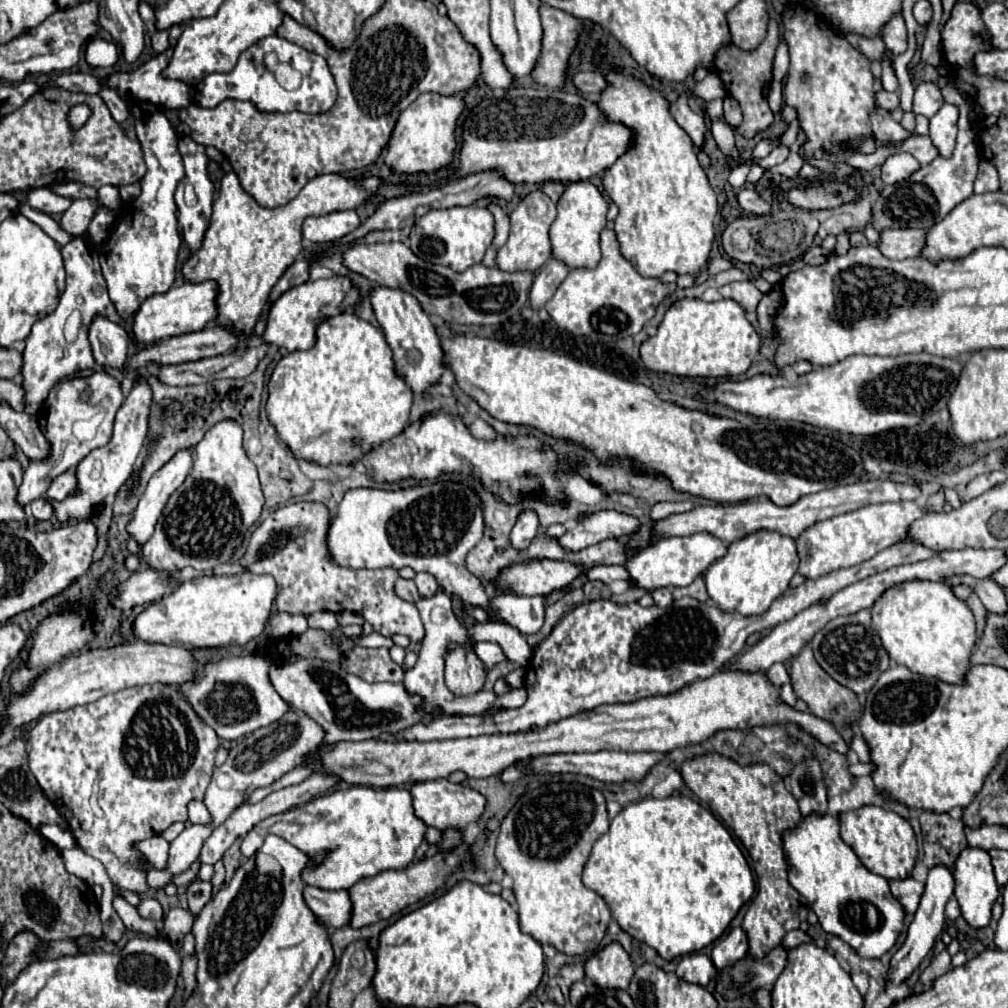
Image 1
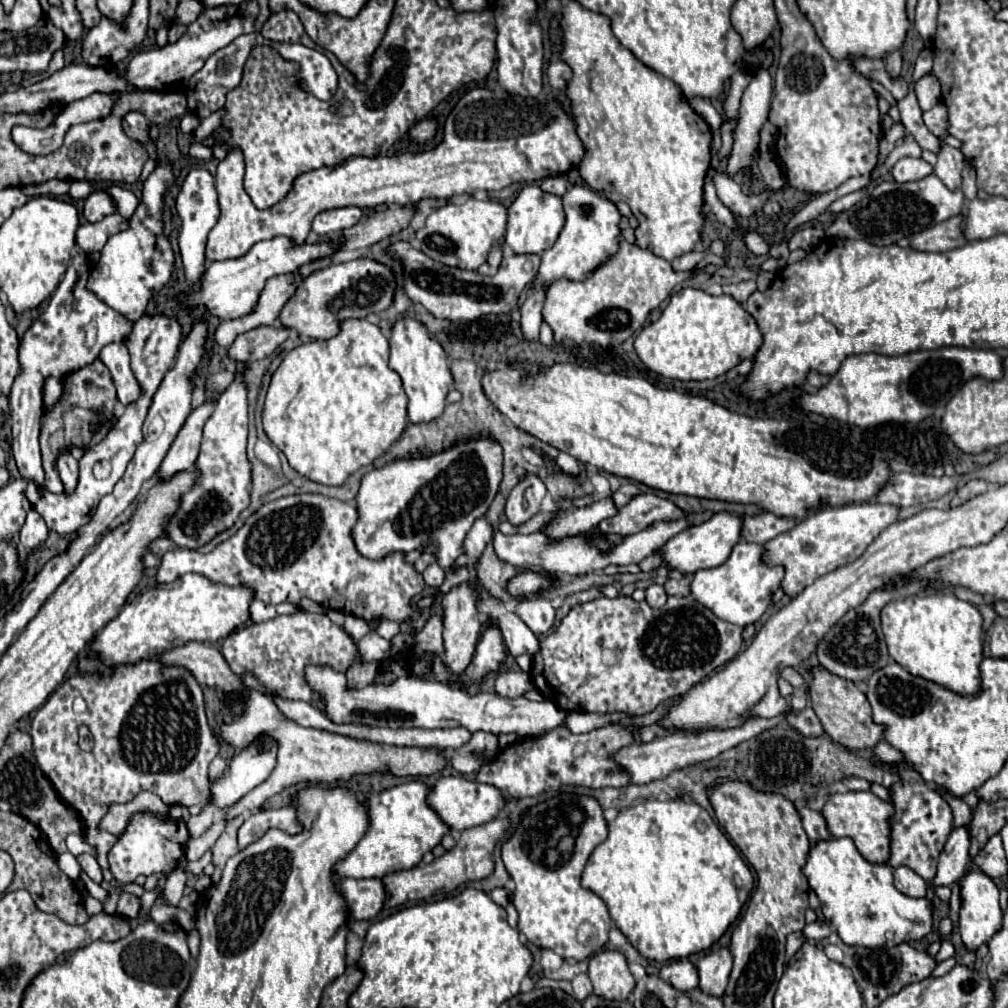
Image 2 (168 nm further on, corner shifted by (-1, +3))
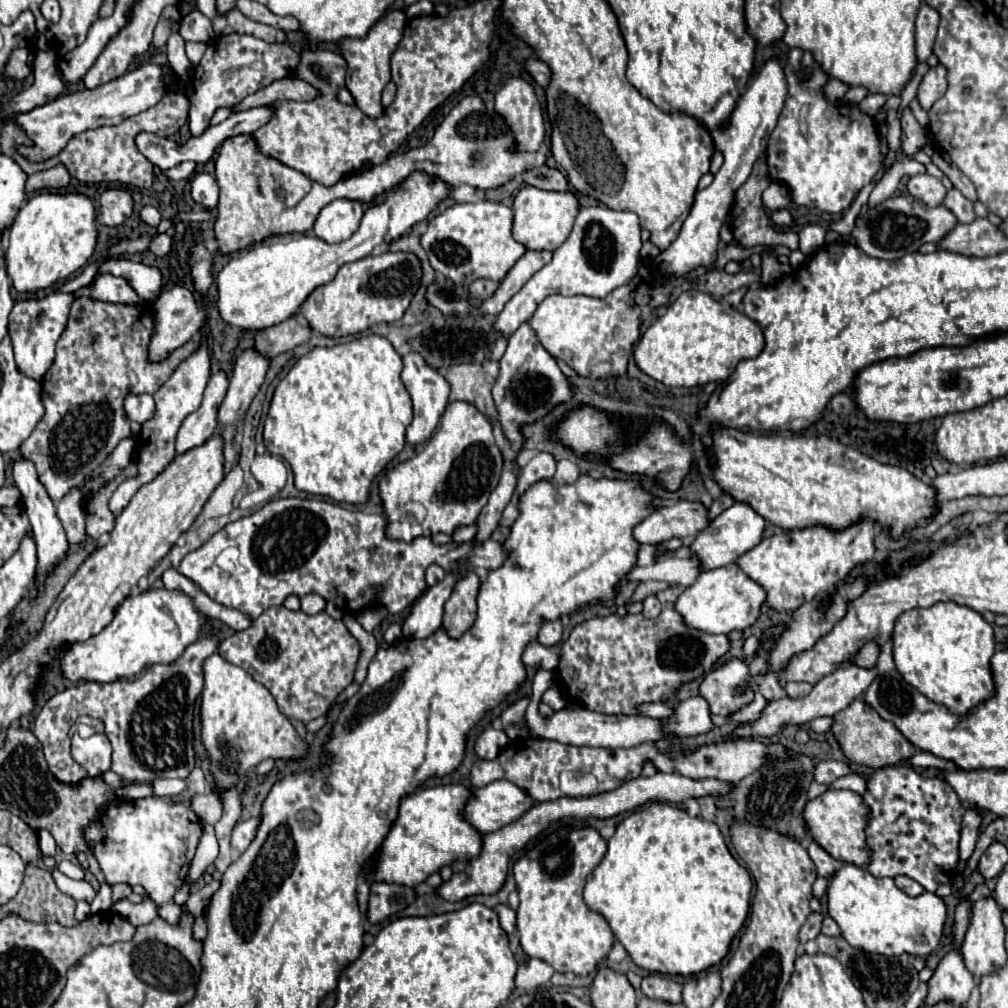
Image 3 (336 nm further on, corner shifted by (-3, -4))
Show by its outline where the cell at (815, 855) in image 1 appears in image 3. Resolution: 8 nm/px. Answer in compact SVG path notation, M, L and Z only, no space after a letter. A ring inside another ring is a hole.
M844 864L842 870L832 876L828 884L828 914L836 920L836 924L842 930L842 936L848 940L850 946L882 956L900 956L904 952L914 956L928 956L940 944L946 924L946 904L936 894L924 892L912 898L906 892L902 892L892 878L872 878L868 870L862 870L854 864ZM918 936L924 936L924 944L916 942Z

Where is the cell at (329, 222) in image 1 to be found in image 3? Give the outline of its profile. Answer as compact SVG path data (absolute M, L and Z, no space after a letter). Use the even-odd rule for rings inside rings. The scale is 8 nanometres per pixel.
M334 200L324 206L314 222L314 234L324 238L326 242L342 242L348 240L360 226L360 218L364 208L356 200Z

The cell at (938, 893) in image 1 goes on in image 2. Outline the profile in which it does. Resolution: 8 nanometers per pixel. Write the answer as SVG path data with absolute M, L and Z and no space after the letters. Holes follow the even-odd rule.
M958 827L950 833L940 857L938 857L938 869L936 877L930 881L930 885L936 887L952 887L968 867L968 847L970 847L970 835L968 829Z

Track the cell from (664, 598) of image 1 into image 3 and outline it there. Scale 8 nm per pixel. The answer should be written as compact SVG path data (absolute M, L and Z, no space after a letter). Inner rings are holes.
M648 596L648 598L644 600L644 610L642 610L642 614L644 614L646 618L656 618L656 616L660 614L660 602L658 602L656 596Z

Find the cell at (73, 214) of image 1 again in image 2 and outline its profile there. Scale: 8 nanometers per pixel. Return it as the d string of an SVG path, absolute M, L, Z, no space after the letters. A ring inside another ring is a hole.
M94 191L92 195L88 195L84 199L84 207L82 207L82 215L86 221L96 223L102 221L106 215L114 213L114 201L110 199L108 193L104 191Z

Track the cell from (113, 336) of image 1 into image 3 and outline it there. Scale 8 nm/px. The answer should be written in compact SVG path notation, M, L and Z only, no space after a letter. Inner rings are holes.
M128 394L128 398L124 400L124 408L126 408L126 414L132 422L138 422L138 424L144 424L146 420L150 420L156 412L154 408L154 400L150 394L140 394L140 396L134 396L134 394Z

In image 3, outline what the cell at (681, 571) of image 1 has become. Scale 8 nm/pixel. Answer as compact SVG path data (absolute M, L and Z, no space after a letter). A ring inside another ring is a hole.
M734 502L734 506L724 510L716 520L712 520L712 524L706 530L698 534L698 538L692 542L692 552L694 556L698 556L704 570L728 566L762 540L764 526L766 526L766 520L760 514L756 514L748 504Z

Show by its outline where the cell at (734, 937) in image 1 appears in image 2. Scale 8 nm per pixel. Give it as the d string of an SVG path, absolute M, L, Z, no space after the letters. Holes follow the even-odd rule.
M718 947L714 951L710 951L708 955L704 955L698 961L698 975L700 975L700 983L698 987L702 987L702 991L720 997L728 985L730 979L730 971L732 971L732 953L730 947Z

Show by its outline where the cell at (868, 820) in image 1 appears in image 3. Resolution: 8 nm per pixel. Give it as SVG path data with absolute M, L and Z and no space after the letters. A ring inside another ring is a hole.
M826 790L822 796L808 800L804 806L804 826L806 832L814 838L814 842L824 848L832 858L840 860L840 862L852 862L860 868L864 868L868 864L868 846L864 842L864 806L860 806L860 794L852 792L852 790Z

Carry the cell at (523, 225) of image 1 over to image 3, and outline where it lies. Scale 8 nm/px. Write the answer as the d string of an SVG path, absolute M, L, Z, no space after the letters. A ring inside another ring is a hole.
M534 186L522 188L514 198L514 228L512 234L528 250L556 250L570 234L574 218L578 214L578 198L574 192L552 192Z

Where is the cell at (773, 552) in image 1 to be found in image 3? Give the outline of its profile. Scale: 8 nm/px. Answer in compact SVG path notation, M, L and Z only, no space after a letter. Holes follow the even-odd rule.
M728 564L724 568L704 570L698 580L678 596L674 610L690 628L702 630L706 634L728 634L732 630L746 630L752 626L760 616L760 606L764 600L764 590L752 582L736 564Z

